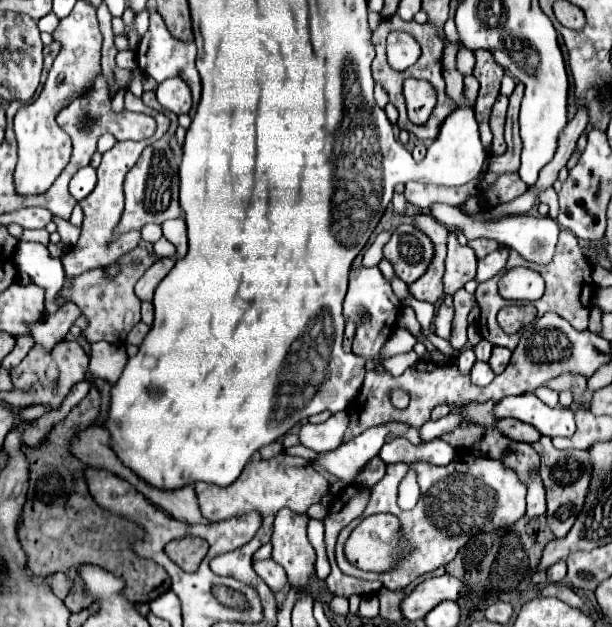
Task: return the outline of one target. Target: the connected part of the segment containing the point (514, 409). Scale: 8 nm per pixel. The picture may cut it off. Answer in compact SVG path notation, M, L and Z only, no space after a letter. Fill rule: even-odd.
M520 394L520 396L504 398L502 402L496 404L494 412L498 418L516 418L520 422L526 422L538 428L548 438L570 436L576 430L572 410L564 410L558 406L548 408L534 394Z

